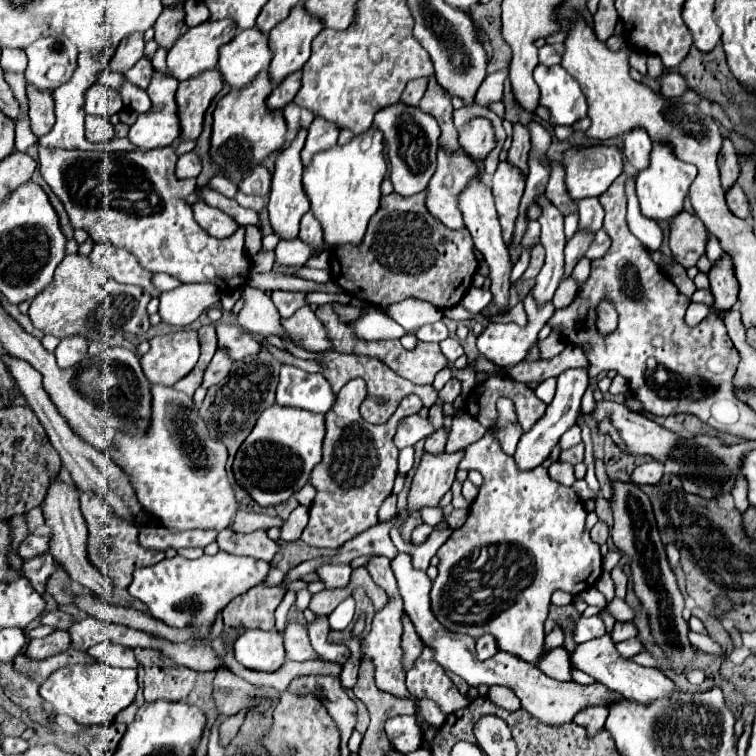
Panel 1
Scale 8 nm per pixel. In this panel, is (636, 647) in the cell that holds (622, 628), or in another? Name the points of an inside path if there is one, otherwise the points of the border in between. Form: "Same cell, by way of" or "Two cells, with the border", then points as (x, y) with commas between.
Two cells, with the border (615, 643), (620, 643), (624, 640), (629, 640), (630, 638), (635, 638), (638, 636)

